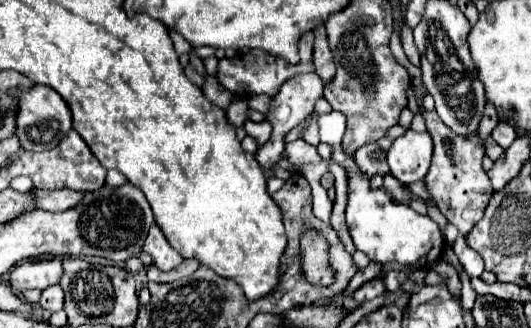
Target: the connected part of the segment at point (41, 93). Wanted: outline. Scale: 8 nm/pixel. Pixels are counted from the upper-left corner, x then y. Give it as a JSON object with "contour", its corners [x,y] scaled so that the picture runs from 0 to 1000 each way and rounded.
{"contour":[[[60,262],[45,293],[38,293],[34,311],[34,366],[30,366],[30,415],[38,421],[38,439],[53,463],[72,463],[72,457],[94,457],[113,427],[121,427],[124,402],[136,396],[136,341],[121,299],[90,268],[90,262]]]}

